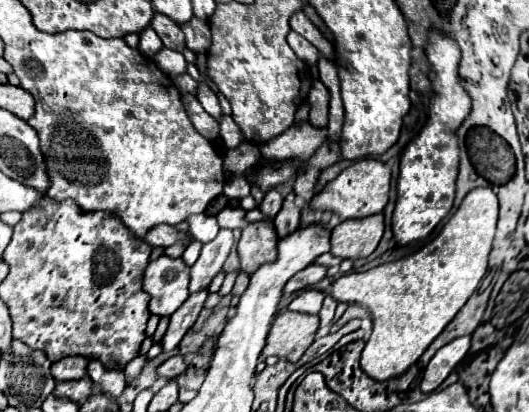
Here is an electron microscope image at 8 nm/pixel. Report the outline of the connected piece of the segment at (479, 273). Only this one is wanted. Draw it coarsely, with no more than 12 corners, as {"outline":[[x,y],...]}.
{"outline":[[463,198],[415,254],[331,284],[371,314],[361,370],[405,374],[487,272],[499,202]]}

